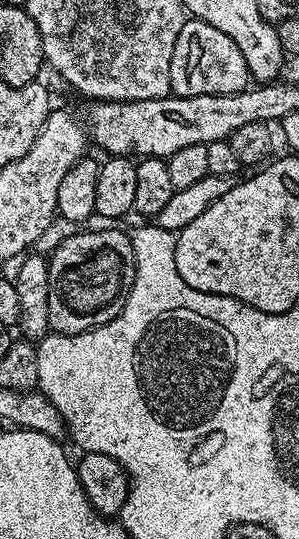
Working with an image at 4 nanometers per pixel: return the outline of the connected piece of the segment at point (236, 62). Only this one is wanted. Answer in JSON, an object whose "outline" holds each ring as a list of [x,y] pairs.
{"outline":[[[185,19],[178,34],[178,42],[174,42],[174,58],[170,58],[170,86],[177,97],[235,96],[249,87],[248,80],[250,81],[248,63],[242,50],[238,50],[238,46],[234,46],[234,42],[226,38],[222,30],[210,26],[210,22],[205,20]]]}

